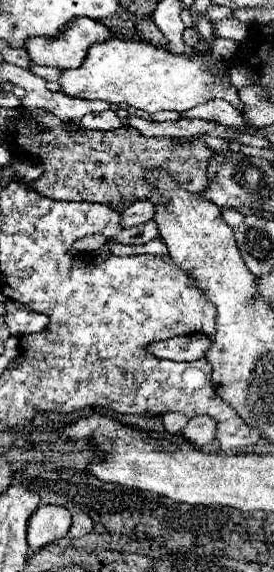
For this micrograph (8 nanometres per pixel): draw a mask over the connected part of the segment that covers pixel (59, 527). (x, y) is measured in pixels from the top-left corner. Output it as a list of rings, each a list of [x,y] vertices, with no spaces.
[[[41,505],[27,523],[27,543],[33,551],[59,541],[71,527],[71,513],[59,505]]]

